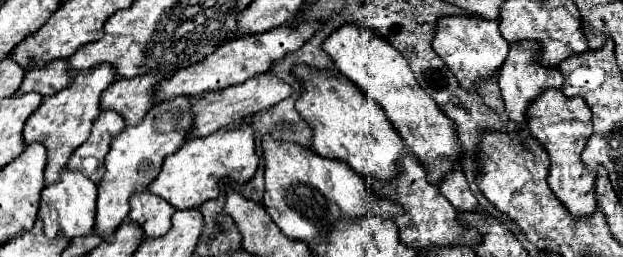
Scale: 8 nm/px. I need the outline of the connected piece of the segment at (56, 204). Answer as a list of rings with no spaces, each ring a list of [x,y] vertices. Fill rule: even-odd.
[[[61,171],[61,179],[55,185],[47,185],[41,191],[41,201],[39,201],[39,219],[43,221],[43,231],[49,239],[57,237],[83,237],[89,235],[95,223],[95,199],[97,199],[97,185],[89,179],[83,177],[79,171]]]

